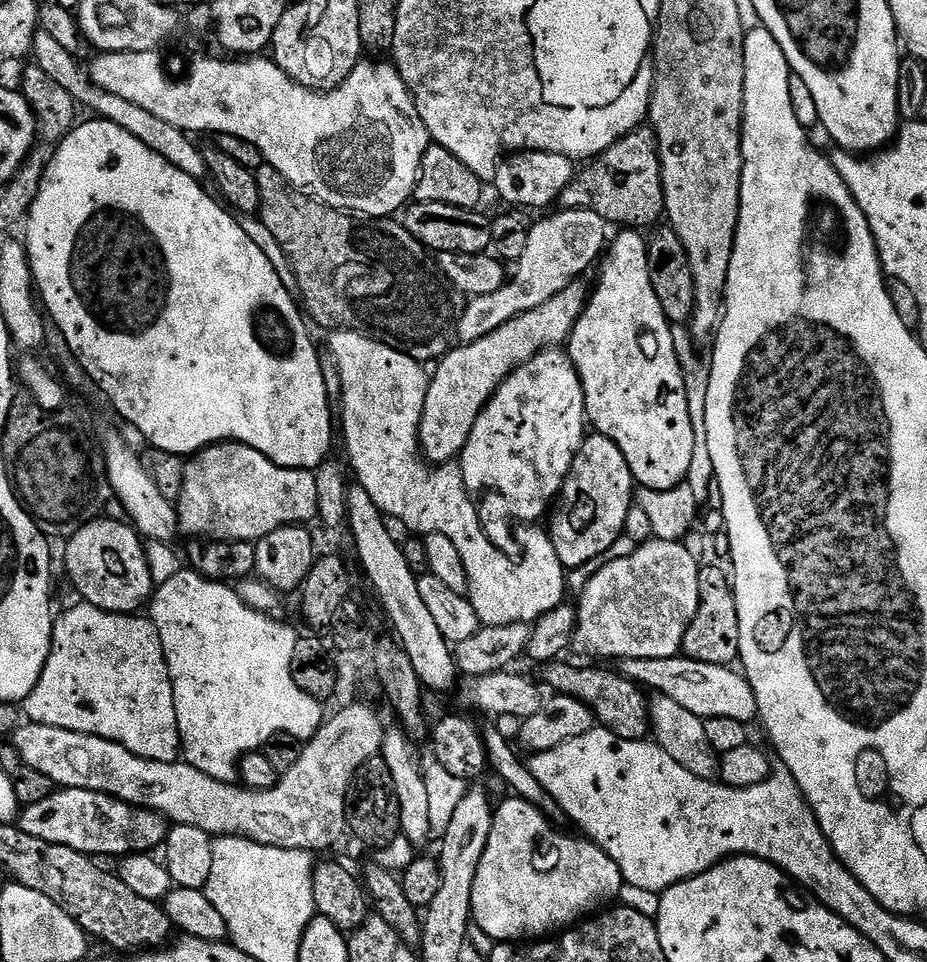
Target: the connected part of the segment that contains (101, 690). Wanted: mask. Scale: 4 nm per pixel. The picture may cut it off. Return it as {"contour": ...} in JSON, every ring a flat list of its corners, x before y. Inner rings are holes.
{"contour":[[76,602,73,608,68,608,64,613,55,617,52,625,52,649,48,655,46,666,42,670,42,678,38,682,38,686,34,690,30,690,30,694,22,702,22,712,31,723,45,724,46,726,58,726,62,730,74,730,82,734,90,734,98,738,106,738,112,740,115,744,126,746,126,750,130,750,134,754,138,754,147,760,154,762,170,762,177,763,181,759,182,749,180,746,180,731,176,729,174,713,174,690,172,689,172,679,170,678,170,670,168,663,164,657,162,650,162,642,160,635,156,629,156,623,144,614,125,614,122,612,107,612,93,604,85,604]]}

